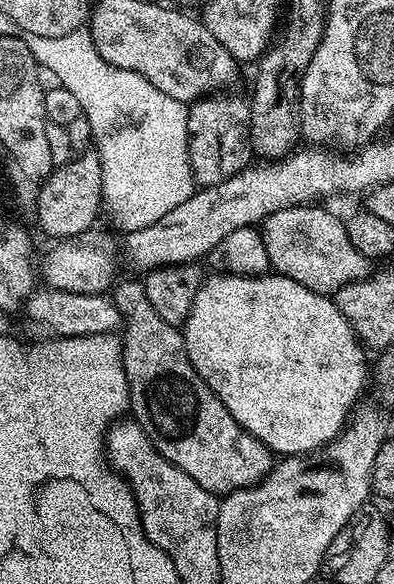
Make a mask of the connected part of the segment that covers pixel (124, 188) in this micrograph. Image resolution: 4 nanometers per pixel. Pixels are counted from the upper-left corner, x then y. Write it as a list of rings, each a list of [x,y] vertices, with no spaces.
[[[78,29],[67,33],[63,37],[39,37],[38,35],[28,36],[27,46],[30,55],[38,64],[41,63],[54,75],[56,82],[60,86],[65,87],[71,93],[75,93],[75,101],[79,101],[83,112],[84,122],[89,122],[89,131],[93,134],[93,143],[95,152],[101,162],[101,191],[100,198],[103,200],[103,207],[106,211],[109,210],[113,214],[113,219],[119,226],[123,227],[124,232],[138,231],[147,225],[151,225],[155,221],[159,221],[167,213],[171,213],[171,209],[175,209],[175,205],[183,205],[183,201],[191,194],[191,172],[189,170],[189,107],[175,100],[172,97],[167,97],[167,94],[161,93],[155,85],[151,85],[149,80],[145,80],[137,71],[128,71],[125,68],[117,68],[113,64],[109,64],[96,51],[95,45],[92,43],[90,32],[85,29]]]

